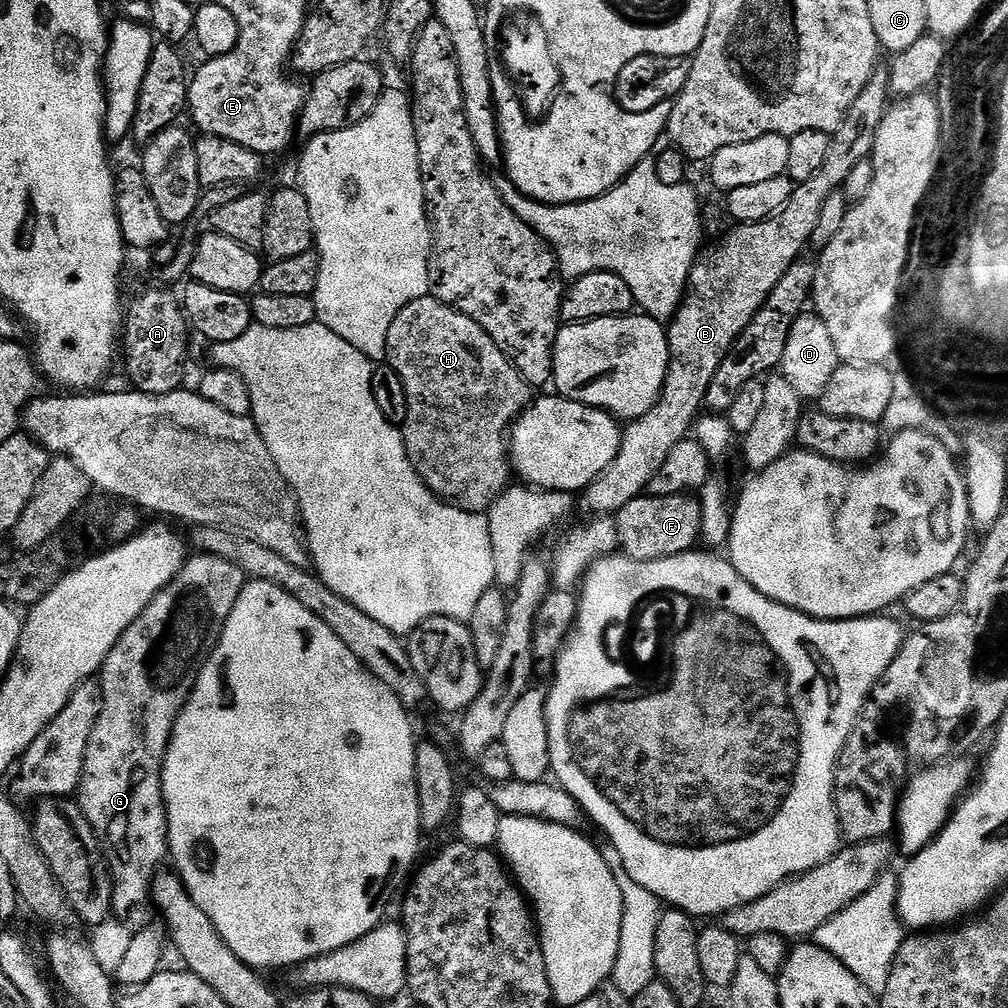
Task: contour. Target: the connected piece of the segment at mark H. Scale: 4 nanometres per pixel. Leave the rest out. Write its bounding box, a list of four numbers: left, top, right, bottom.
[386,294,533,513]

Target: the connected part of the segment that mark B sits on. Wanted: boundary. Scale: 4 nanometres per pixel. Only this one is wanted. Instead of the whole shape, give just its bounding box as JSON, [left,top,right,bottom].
[582,66,889,514]

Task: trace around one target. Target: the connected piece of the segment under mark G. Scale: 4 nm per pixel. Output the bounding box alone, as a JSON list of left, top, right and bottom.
[78,555,245,913]

